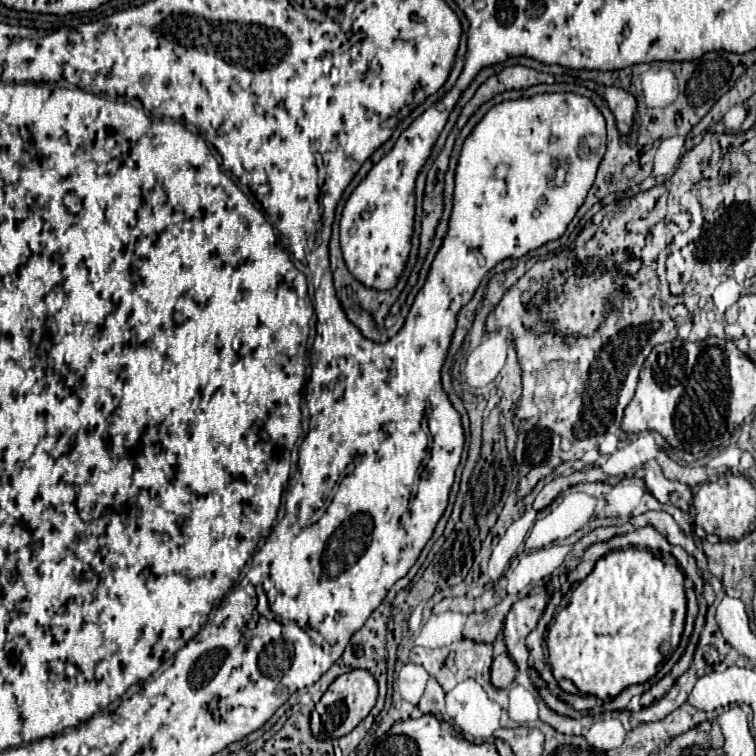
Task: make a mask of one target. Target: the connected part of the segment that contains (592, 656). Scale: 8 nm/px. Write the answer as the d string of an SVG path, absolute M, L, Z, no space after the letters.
M628 548L602 556L592 572L574 588L570 602L562 608L548 630L548 662L560 688L572 694L614 698L624 688L648 682L668 658L682 636L686 616L684 574L672 560L656 558L650 550Z

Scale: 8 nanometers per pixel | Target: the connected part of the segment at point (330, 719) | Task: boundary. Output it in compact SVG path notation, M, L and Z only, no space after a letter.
M352 670L342 674L328 686L322 700L314 708L314 714L310 720L312 736L316 736L318 740L342 738L370 714L372 706L376 704L376 696L378 696L378 684L368 670Z

